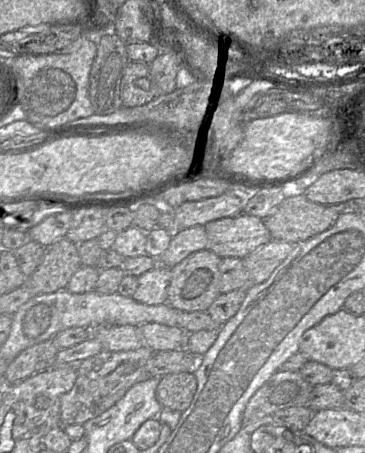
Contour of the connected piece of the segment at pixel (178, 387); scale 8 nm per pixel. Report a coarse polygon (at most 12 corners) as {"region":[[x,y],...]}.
{"region":[[193,372],[160,378],[162,408],[183,413],[197,392]]}

